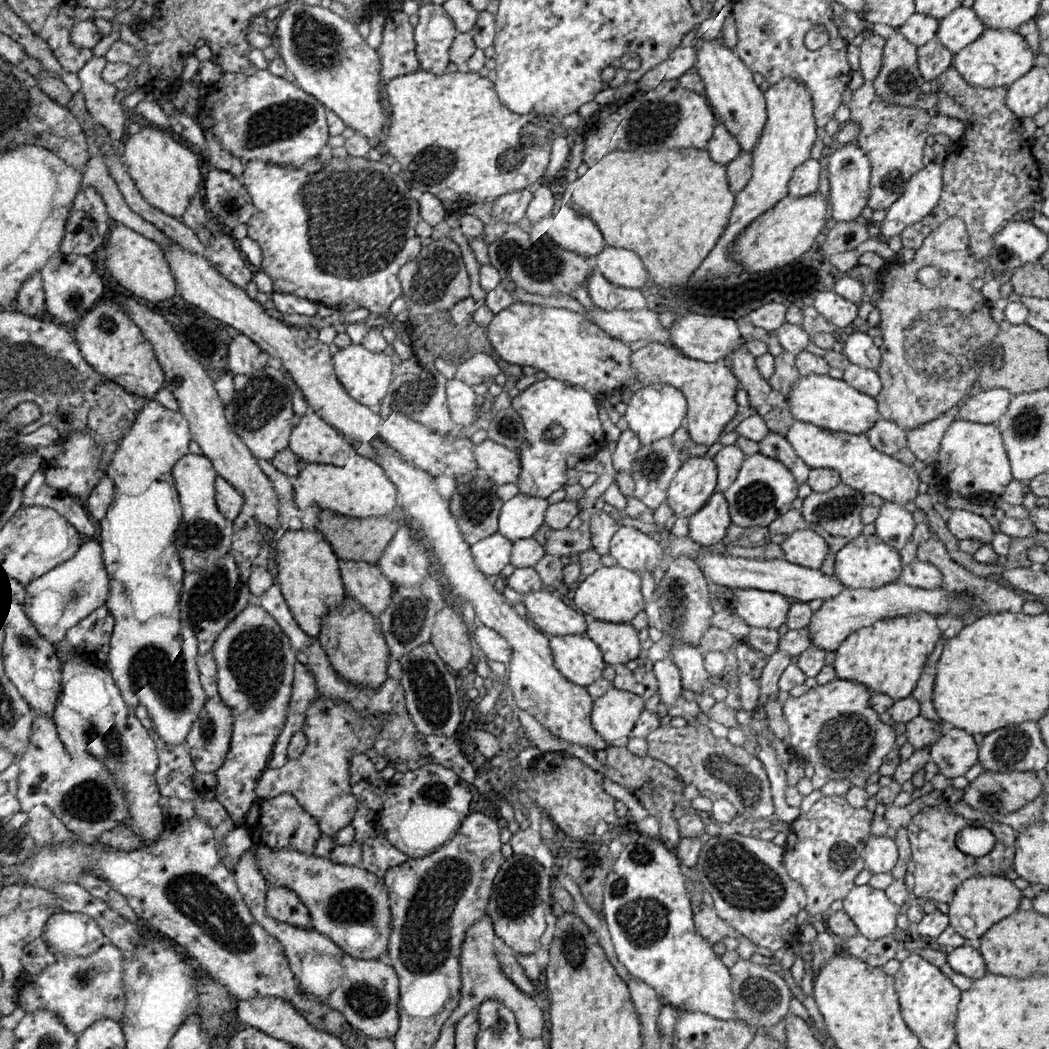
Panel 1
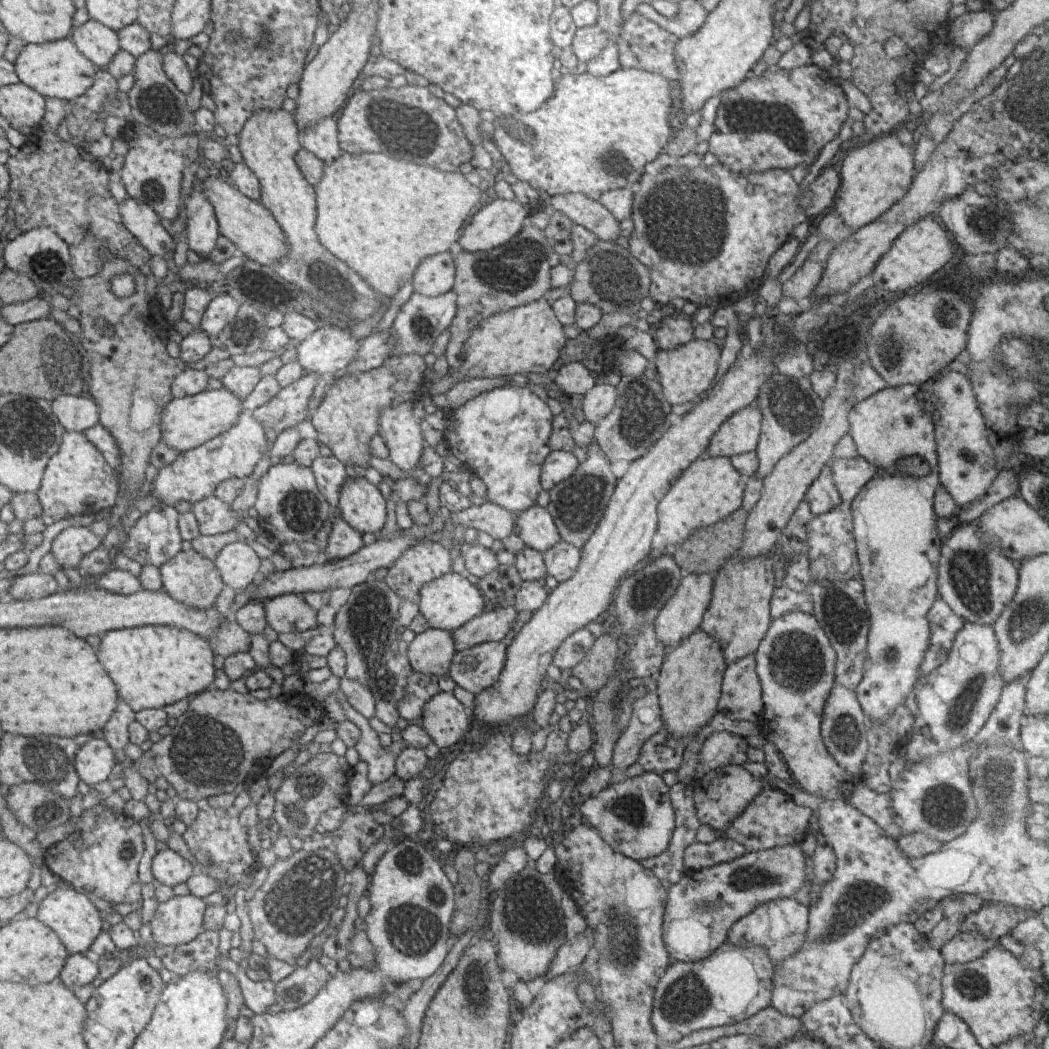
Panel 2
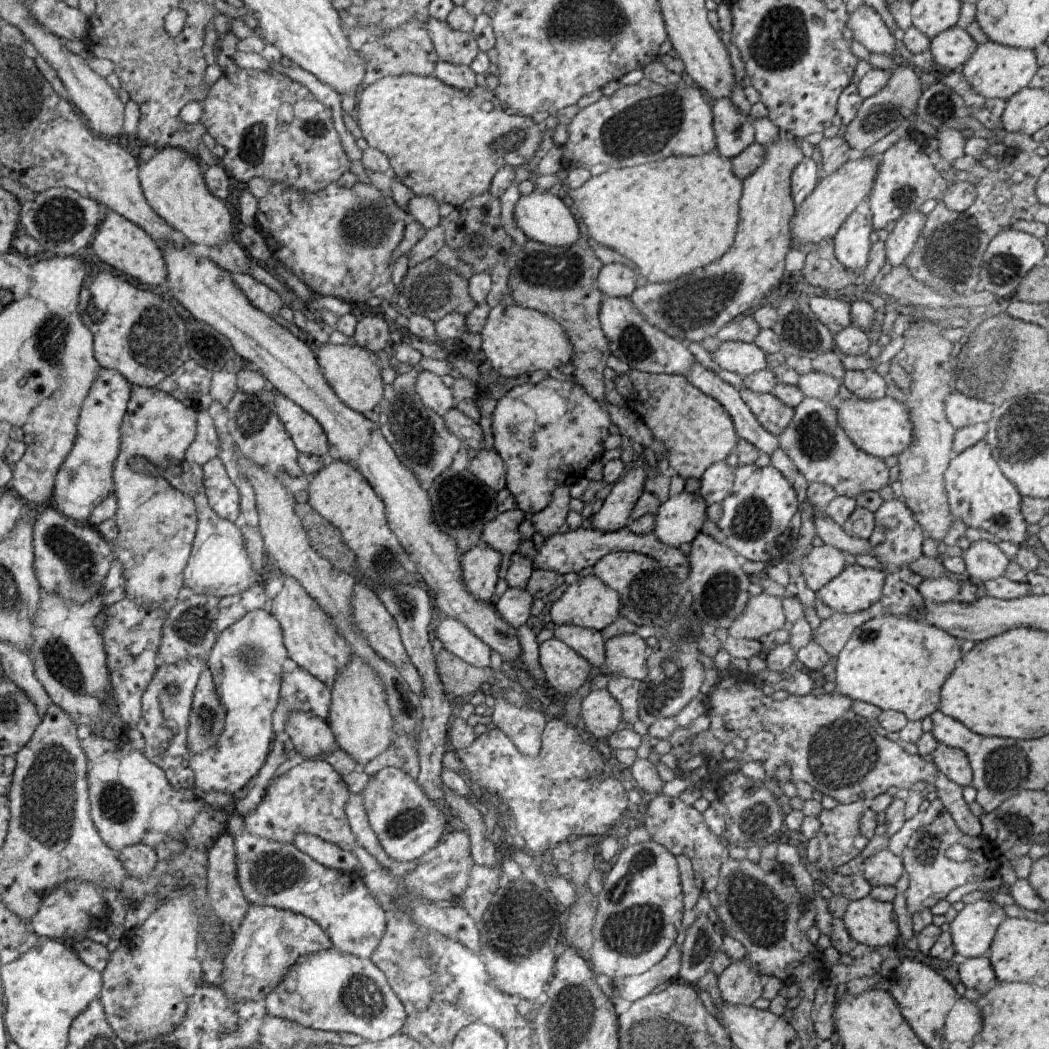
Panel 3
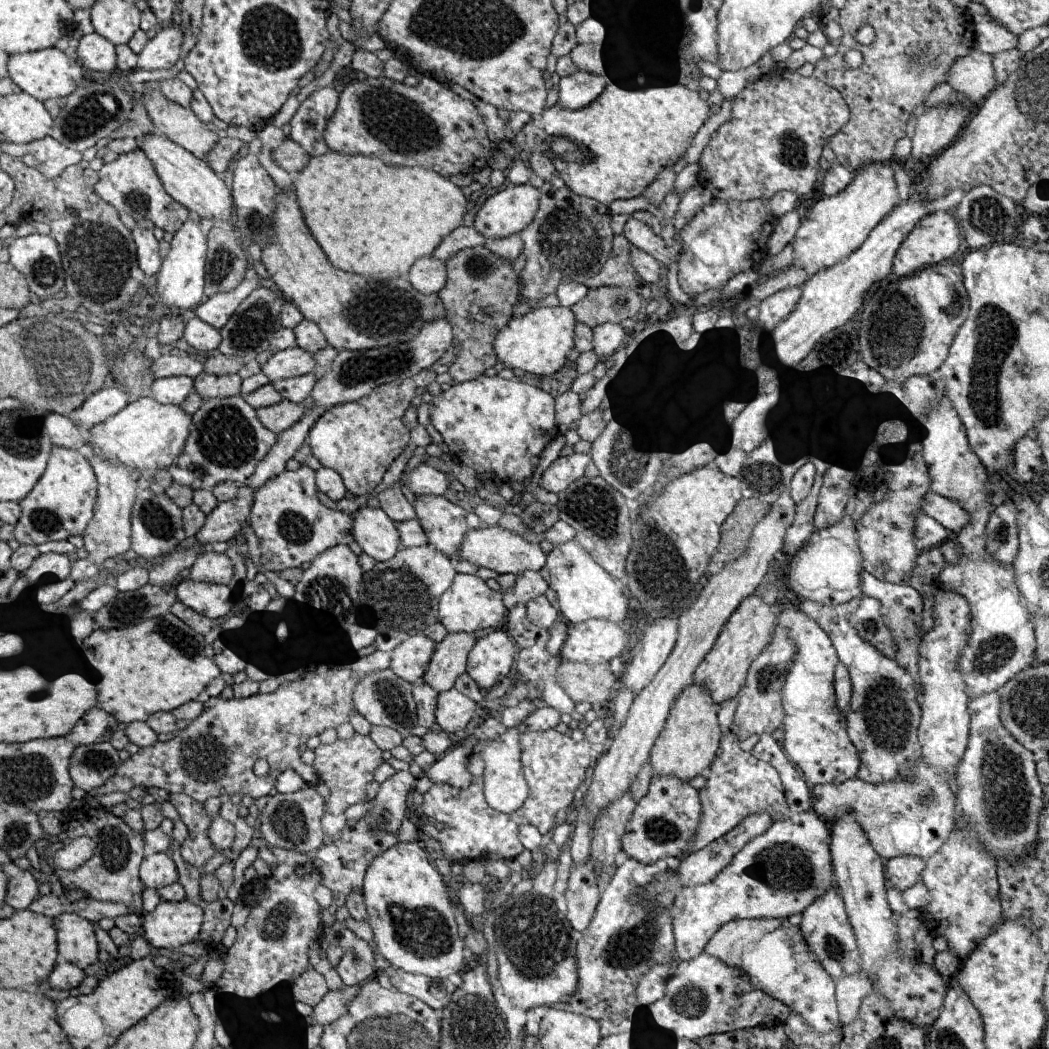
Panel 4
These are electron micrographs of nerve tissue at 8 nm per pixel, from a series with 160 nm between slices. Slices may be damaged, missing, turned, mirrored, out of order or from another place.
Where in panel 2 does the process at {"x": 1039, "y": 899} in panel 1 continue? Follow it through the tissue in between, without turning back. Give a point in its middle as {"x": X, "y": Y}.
{"x": 2, "y": 910}

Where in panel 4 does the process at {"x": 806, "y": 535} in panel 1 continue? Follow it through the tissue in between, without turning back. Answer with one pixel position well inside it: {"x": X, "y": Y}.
{"x": 214, "y": 567}

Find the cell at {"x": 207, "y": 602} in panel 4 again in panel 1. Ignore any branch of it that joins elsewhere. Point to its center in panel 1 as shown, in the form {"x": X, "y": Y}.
{"x": 866, "y": 562}

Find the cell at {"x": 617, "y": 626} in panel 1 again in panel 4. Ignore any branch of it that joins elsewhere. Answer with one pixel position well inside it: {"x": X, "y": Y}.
{"x": 409, "y": 660}

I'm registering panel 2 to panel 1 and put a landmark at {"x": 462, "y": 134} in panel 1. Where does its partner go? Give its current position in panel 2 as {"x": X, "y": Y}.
{"x": 580, "y": 127}

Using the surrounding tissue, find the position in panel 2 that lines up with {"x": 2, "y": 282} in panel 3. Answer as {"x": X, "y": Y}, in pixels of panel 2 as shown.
{"x": 1046, "y": 282}

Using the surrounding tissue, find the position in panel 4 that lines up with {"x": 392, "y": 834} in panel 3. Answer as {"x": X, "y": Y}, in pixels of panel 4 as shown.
{"x": 656, "y": 834}

